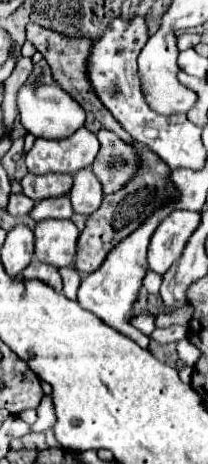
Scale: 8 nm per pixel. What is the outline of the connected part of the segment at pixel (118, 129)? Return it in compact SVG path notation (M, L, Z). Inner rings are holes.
M28 24L28 26L26 26L26 38L36 46L36 50L38 50L40 54L44 54L46 62L50 64L52 78L56 80L56 84L58 84L62 90L66 90L74 100L78 100L78 104L80 104L86 112L92 112L92 114L96 116L96 120L98 120L106 130L112 130L118 138L122 138L122 140L126 140L126 142L130 142L130 144L136 144L136 142L130 138L130 134L126 134L126 132L122 130L122 126L114 120L114 116L110 116L108 110L98 102L98 98L94 98L94 92L92 92L90 82L88 82L88 78L86 78L86 58L88 58L88 54L90 54L90 44L92 44L90 38L66 38L64 34L58 34L58 32L54 32L54 30L46 30L46 28L38 26L38 24Z

